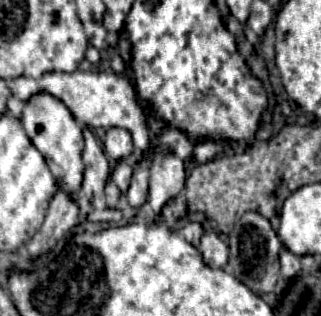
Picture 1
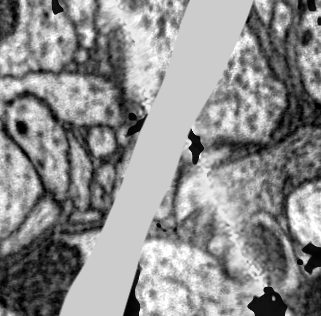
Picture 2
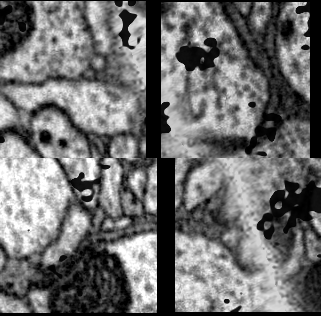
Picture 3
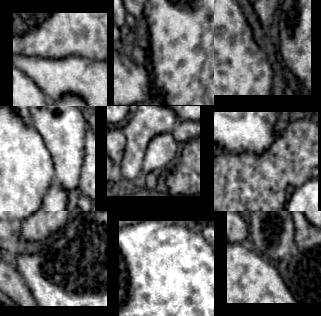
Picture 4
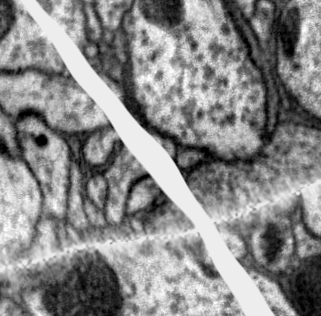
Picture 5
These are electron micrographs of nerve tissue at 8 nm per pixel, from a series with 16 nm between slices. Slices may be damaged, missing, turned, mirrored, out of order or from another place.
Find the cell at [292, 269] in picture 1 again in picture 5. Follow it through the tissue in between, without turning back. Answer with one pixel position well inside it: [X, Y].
[307, 249]

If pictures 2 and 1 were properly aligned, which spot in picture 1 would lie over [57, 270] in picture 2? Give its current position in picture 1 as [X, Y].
[87, 275]

